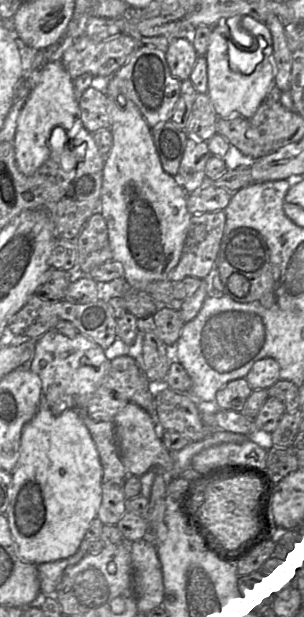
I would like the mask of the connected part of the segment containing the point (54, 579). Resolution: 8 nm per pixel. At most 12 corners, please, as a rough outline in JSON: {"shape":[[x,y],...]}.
{"shape":[[84,538],[78,551],[66,559],[37,565],[41,593],[54,591],[67,567],[89,553]]}

